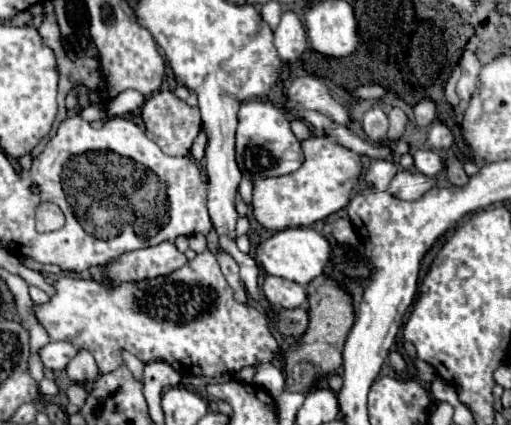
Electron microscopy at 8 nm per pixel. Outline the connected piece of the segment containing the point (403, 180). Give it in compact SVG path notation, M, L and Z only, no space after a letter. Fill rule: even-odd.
M400 171L390 183L390 193L398 199L414 201L420 199L420 195L424 195L432 187L436 187L436 181L432 177L420 175L418 171Z

